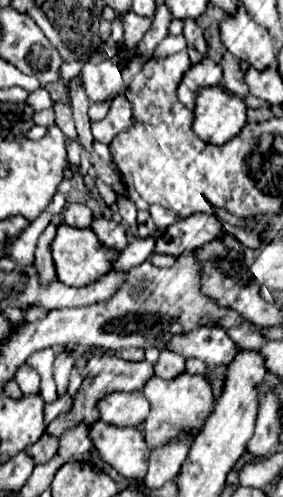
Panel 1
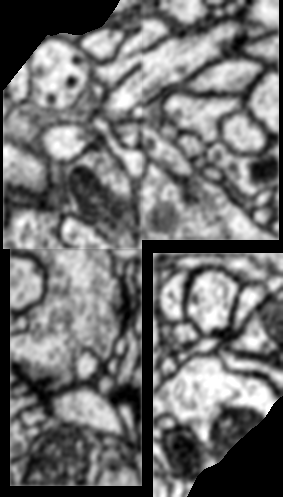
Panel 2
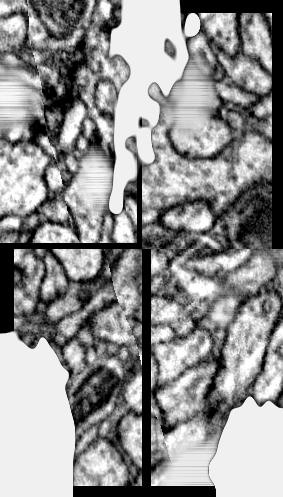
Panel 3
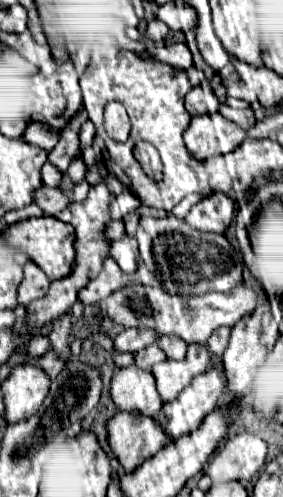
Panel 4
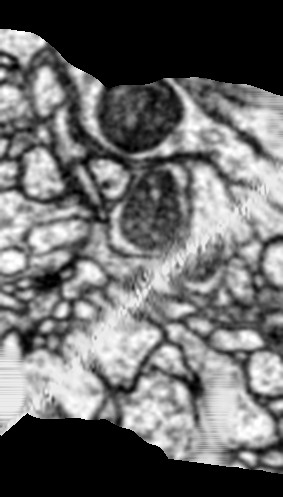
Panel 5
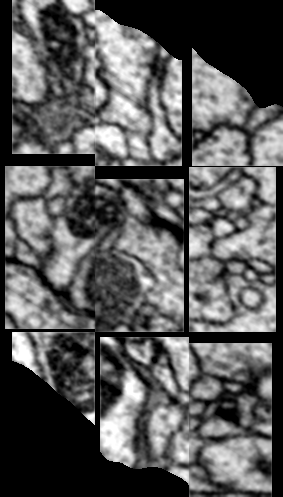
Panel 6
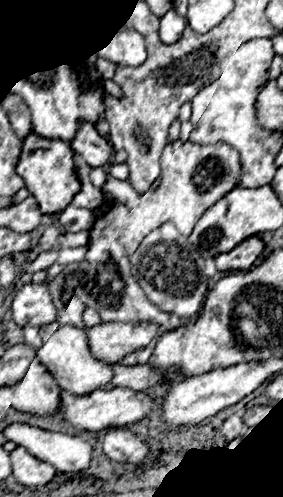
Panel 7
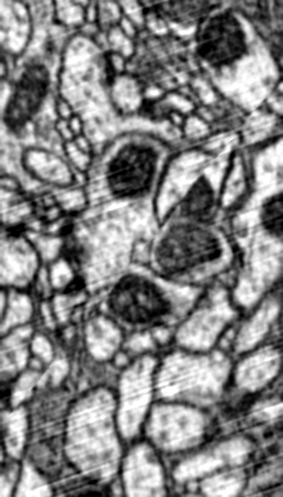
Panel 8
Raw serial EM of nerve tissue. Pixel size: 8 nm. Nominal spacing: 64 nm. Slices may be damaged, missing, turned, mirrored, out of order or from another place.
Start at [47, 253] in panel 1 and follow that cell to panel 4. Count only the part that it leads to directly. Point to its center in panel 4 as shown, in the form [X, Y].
[35, 285]

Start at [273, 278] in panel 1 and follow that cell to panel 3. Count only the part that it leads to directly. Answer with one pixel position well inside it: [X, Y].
[263, 267]

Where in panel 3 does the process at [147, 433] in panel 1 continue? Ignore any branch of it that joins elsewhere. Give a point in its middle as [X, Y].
[173, 358]

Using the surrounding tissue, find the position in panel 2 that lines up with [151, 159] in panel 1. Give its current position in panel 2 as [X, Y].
[87, 312]

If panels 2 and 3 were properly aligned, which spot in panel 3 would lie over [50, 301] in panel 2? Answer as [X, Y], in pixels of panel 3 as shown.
[165, 136]

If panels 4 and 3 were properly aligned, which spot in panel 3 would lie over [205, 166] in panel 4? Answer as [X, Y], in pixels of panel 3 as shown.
[189, 166]

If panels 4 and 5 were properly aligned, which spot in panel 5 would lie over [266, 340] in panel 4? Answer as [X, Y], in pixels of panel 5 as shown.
[245, 142]

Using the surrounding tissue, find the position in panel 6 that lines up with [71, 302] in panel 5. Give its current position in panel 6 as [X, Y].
[215, 237]

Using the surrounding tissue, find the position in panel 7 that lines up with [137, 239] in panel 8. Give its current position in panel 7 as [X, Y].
[167, 224]

